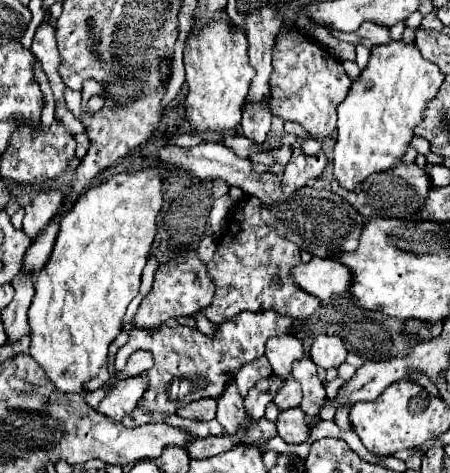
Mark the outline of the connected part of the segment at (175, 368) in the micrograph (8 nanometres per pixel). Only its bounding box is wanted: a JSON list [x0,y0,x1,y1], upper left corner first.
[115,309,307,428]

